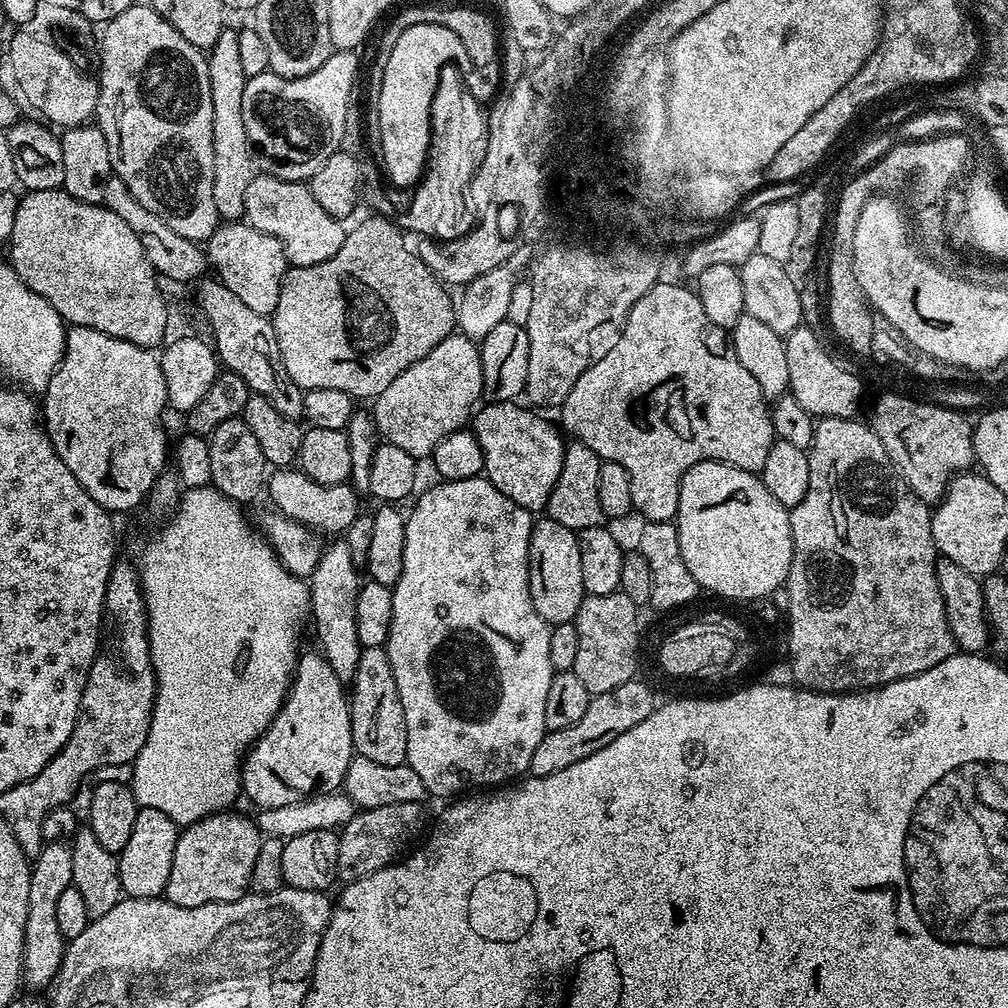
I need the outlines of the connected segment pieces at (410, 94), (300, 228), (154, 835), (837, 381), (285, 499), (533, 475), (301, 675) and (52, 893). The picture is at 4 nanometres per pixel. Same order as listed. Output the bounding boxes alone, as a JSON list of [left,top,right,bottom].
[[376,24,468,188],[244,174,346,268],[118,808,178,900],[784,326,865,418],[266,466,362,534],[470,403,566,514],[242,651,354,810],[23,842,74,989]]

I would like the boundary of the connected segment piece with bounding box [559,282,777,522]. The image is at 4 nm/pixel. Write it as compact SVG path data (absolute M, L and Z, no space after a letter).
M657 282L649 292L642 294L642 298L638 298L638 302L634 302L634 306L626 318L622 338L618 338L614 350L610 350L610 354L606 354L606 358L598 358L598 362L594 362L594 366L590 366L581 374L578 382L574 382L574 390L570 390L570 394L564 399L562 407L559 409L560 416L564 419L563 431L569 437L572 435L573 441L590 446L590 450L594 450L594 454L598 454L601 461L618 462L618 466L622 466L622 470L626 470L626 474L630 474L632 507L637 513L640 511L644 515L645 521L653 520L654 522L672 520L675 517L682 478L695 464L700 464L703 460L717 460L747 472L759 473L760 468L766 466L766 457L770 454L770 446L777 439L769 405L764 399L758 382L754 382L754 374L749 374L742 367L742 362L738 362L738 354L734 354L729 333L723 328L714 326L714 322L710 322L710 318L706 318L706 310L702 310L702 302L696 297L695 291L691 287L683 288L680 284L664 283Z

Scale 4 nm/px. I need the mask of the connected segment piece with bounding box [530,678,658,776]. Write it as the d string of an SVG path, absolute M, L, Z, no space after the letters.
M640 678L627 680L614 690L606 690L602 694L592 696L586 707L586 714L583 714L578 722L567 726L566 729L545 731L542 742L538 742L538 750L534 750L534 758L530 758L531 775L558 774L558 770L566 770L566 766L574 766L574 762L582 762L582 758L590 758L590 754L594 754L594 750L602 750L602 746L610 746L610 742L614 742L614 738L626 734L626 730L634 730L634 726L638 726L638 722L646 722L646 718L650 718L650 714L657 706L658 699L656 700L655 694L652 693L651 686L643 684Z

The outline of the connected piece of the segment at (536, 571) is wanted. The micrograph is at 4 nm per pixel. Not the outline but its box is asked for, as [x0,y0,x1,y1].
[530,519,586,626]

